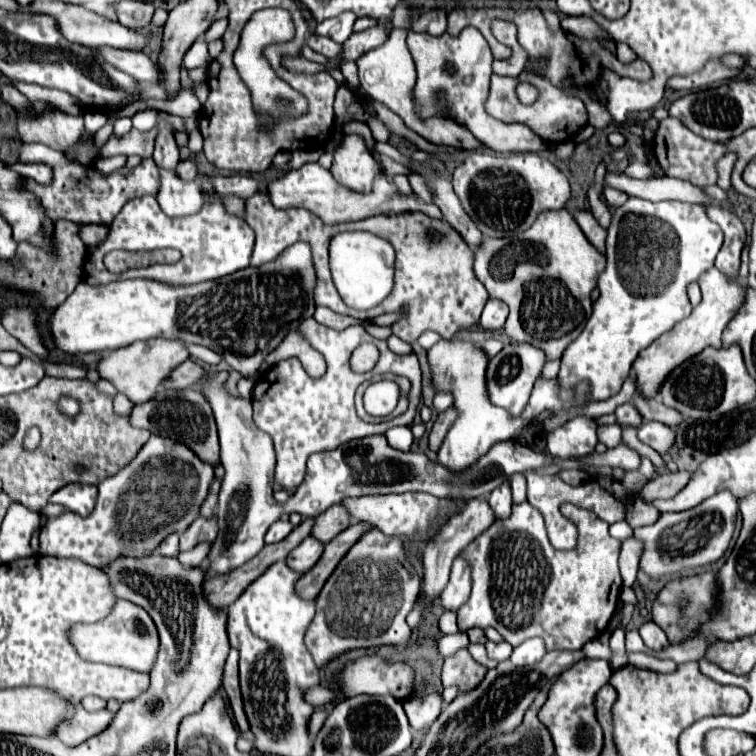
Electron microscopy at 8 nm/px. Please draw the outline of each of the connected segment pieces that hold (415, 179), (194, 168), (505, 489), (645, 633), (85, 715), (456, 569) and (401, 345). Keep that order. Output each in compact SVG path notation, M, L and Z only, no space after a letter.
M410 172L408 174L408 180L410 180L410 186L412 186L412 190L422 198L422 200L428 200L428 186L424 184L424 178L418 174L418 172Z
M194 156L190 158L184 158L178 162L176 170L180 172L180 176L184 176L184 180L194 180L198 176L198 162Z
M504 482L500 488L492 490L490 498L488 498L492 510L496 512L496 518L504 518L510 516L510 508L512 508L512 496L510 496L510 484Z
M644 622L644 624L638 628L638 632L640 632L644 644L646 644L648 648L652 648L652 650L662 650L662 648L668 646L666 634L664 634L662 628L660 628L658 624L654 624L654 622Z
M76 704L74 706L74 718L62 720L54 728L52 738L60 740L66 746L78 746L78 744L86 742L88 738L104 732L110 726L112 718L114 718L114 714L106 708L100 712L88 712L80 704Z
M456 558L452 572L450 572L450 580L446 584L446 588L440 594L440 604L444 610L448 612L458 612L466 600L470 596L470 572L468 572L468 564L464 564L464 560Z
M390 336L386 342L388 342L388 348L390 348L392 352L396 352L396 354L410 354L410 352L412 352L412 346L410 346L408 342L400 340L398 336Z

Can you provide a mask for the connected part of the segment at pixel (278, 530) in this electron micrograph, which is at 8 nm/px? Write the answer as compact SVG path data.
M278 520L278 522L272 524L272 528L266 532L264 542L266 542L266 544L280 542L280 540L284 540L284 538L290 534L290 530L292 530L292 524L290 524L290 522L282 522L282 520Z

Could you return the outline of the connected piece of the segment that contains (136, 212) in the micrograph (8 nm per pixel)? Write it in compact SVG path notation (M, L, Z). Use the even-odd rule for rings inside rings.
M244 174L232 176L212 176L214 196L204 194L204 206L200 212L184 218L170 218L162 210L158 210L158 202L154 196L140 196L128 200L124 208L112 222L110 234L100 244L96 254L86 256L84 262L84 282L88 284L108 284L126 278L150 278L166 284L196 284L204 280L216 280L220 276L228 276L248 266L254 248L254 232L252 228L238 216L232 216L224 208L224 200L228 196L238 196L242 200L260 192L258 180ZM156 248L176 248L182 252L182 258L176 264L154 264L150 268L132 268L122 274L110 274L104 266L104 254L110 250L156 250Z

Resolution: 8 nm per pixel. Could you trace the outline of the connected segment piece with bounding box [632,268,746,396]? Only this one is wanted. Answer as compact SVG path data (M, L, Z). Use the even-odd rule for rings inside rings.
M710 268L700 280L700 290L702 290L702 302L692 310L692 314L684 320L680 320L670 332L666 332L664 336L656 338L648 348L644 348L640 352L640 356L634 360L634 374L636 374L636 382L638 382L638 390L644 392L644 396L654 396L656 388L660 388L660 380L666 378L666 374L676 368L678 364L682 364L684 360L688 360L690 356L700 354L706 346L714 346L720 348L720 336L722 330L728 326L728 322L736 316L736 312L740 310L740 306L744 304L746 298L746 286L736 280L730 278L722 272L718 272L716 268Z

